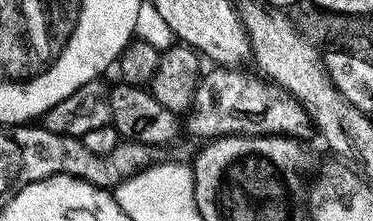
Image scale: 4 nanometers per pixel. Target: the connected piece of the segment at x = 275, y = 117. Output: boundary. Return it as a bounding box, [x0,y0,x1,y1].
[185,66,313,138]

